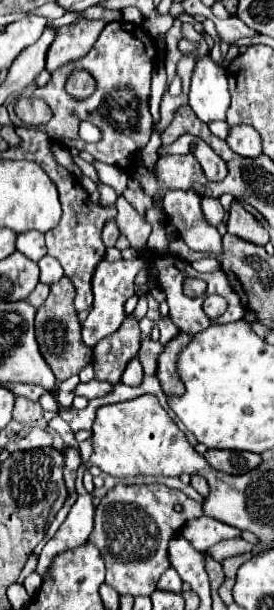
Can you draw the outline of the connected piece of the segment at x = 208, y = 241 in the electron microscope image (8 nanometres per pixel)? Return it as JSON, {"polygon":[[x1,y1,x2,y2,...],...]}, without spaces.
{"polygon":[[172,190,164,196,164,210,168,216,168,224,178,228,182,240,198,252,220,254,222,236,216,228,208,226,200,212,200,196,194,192]]}

